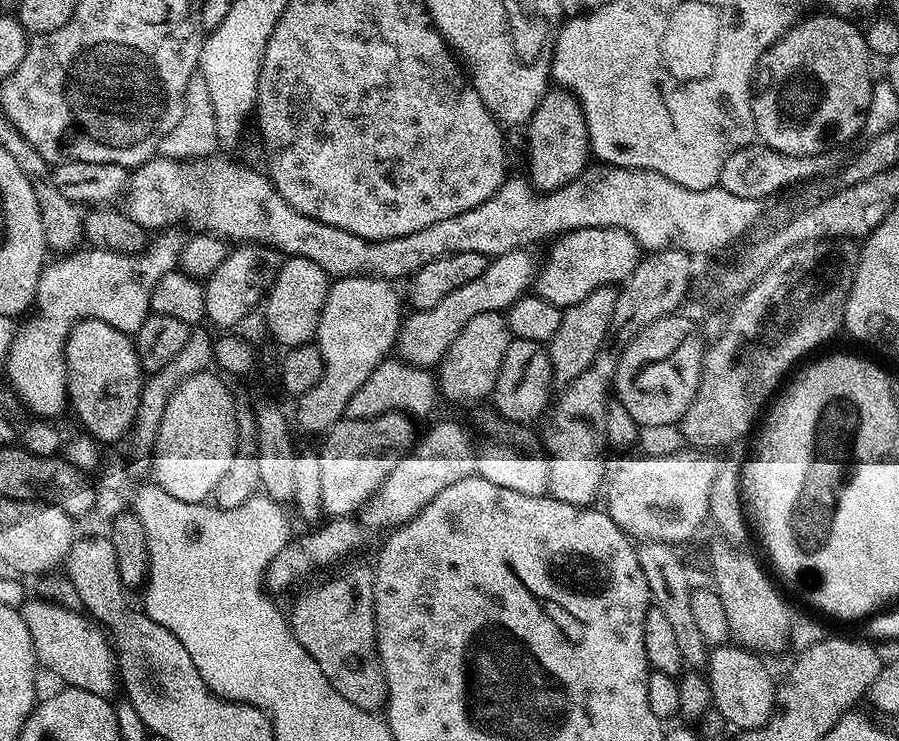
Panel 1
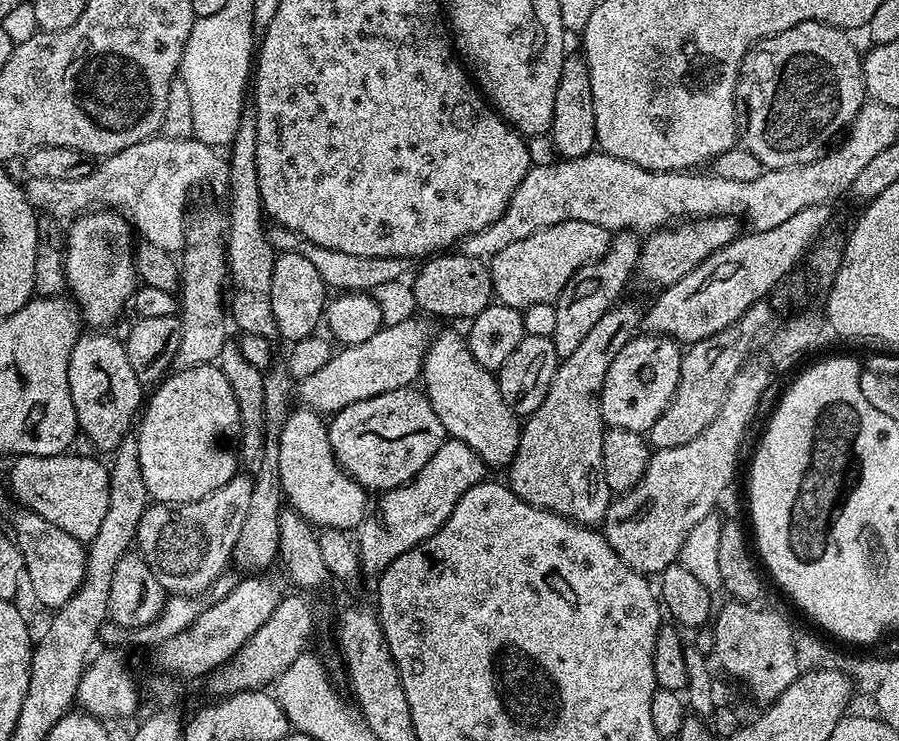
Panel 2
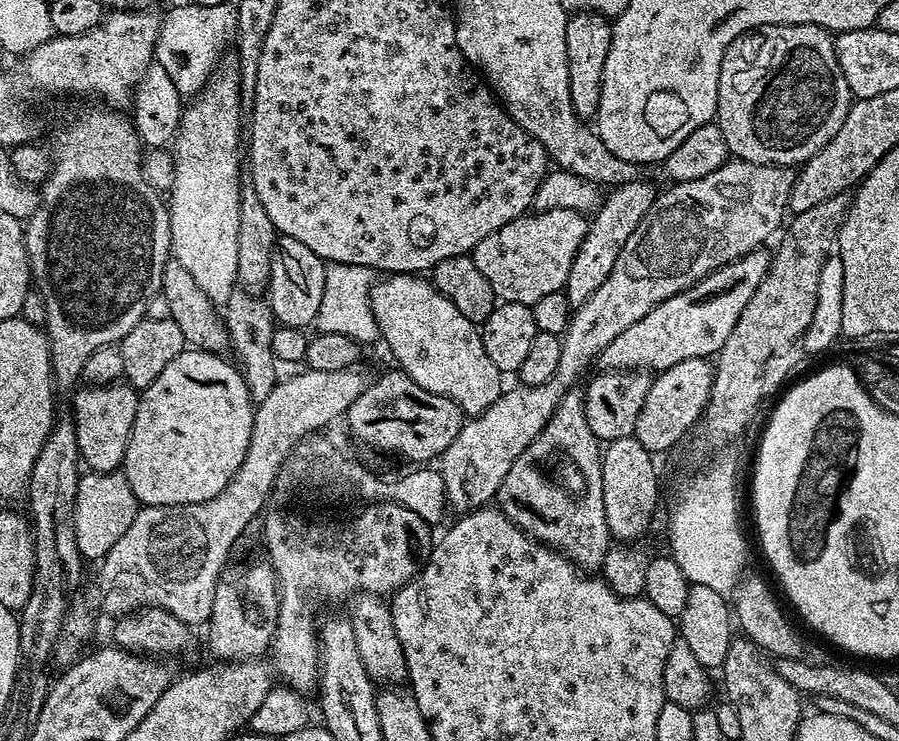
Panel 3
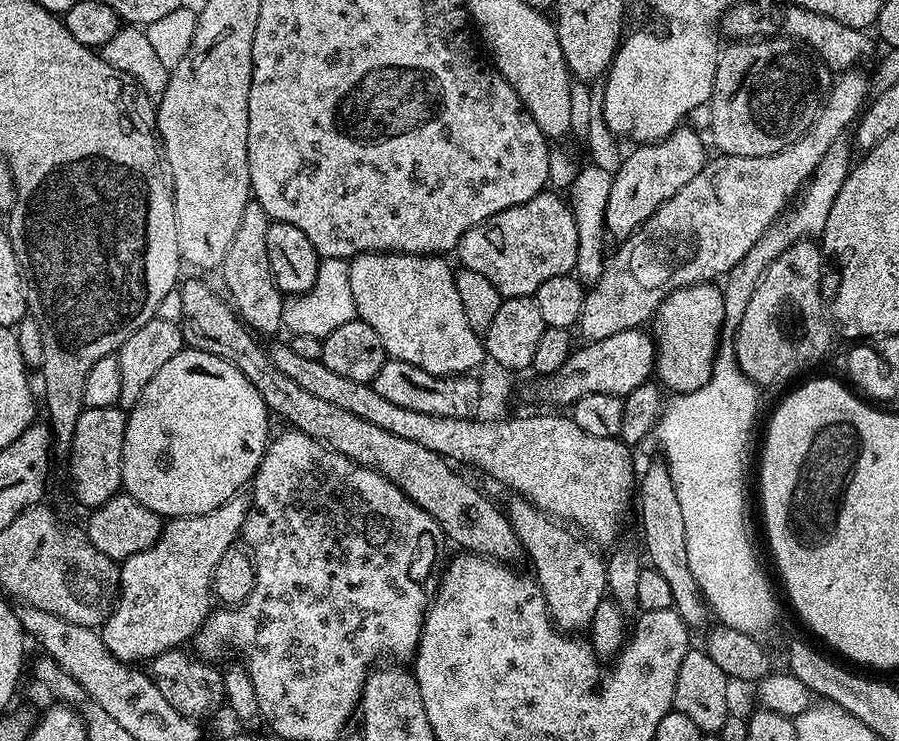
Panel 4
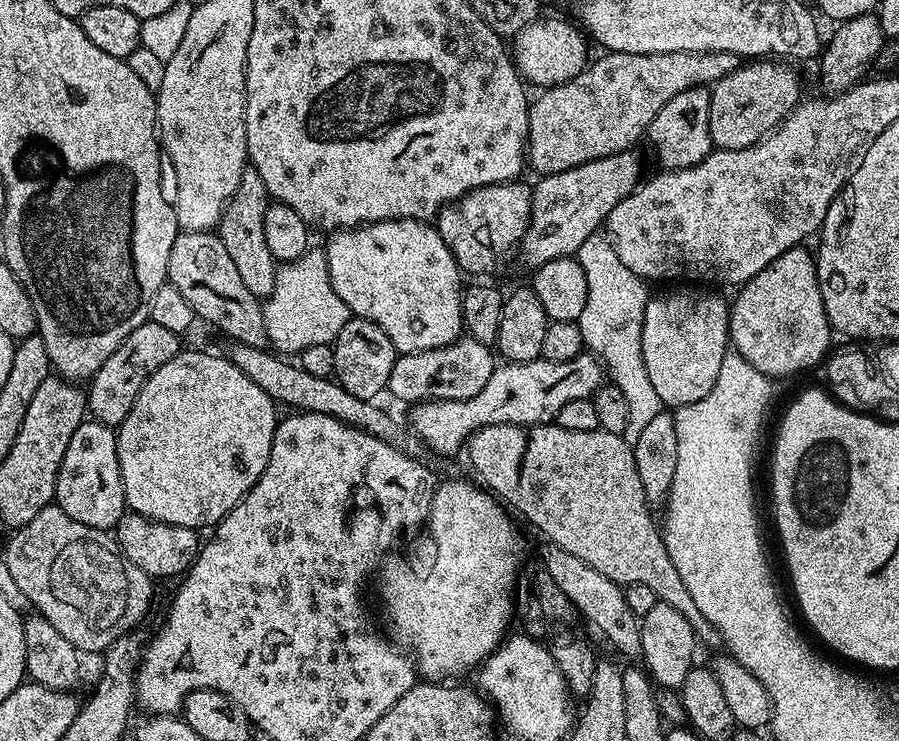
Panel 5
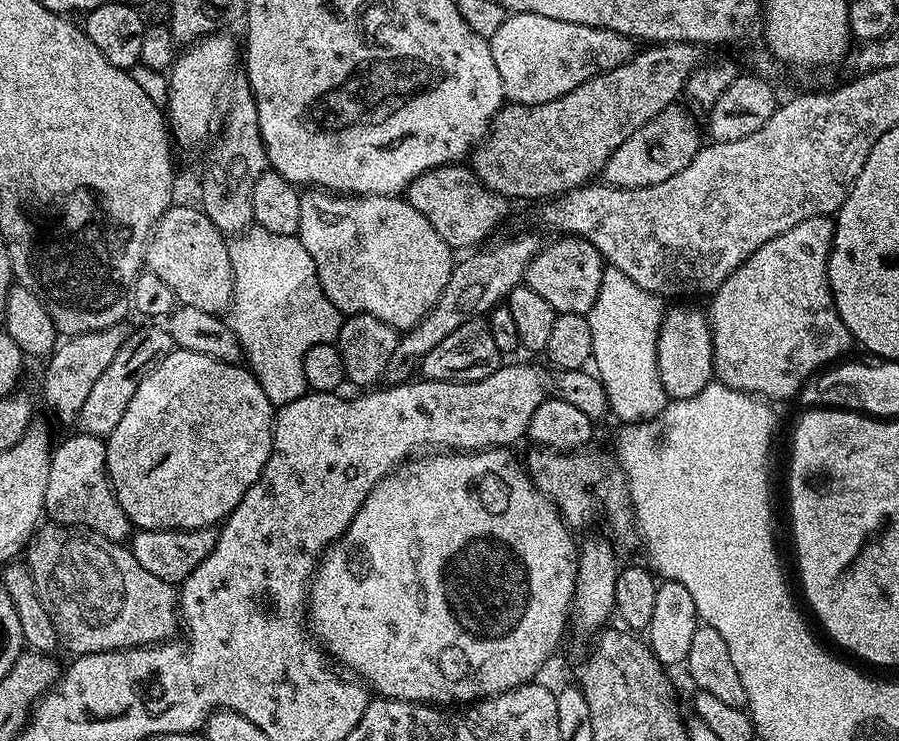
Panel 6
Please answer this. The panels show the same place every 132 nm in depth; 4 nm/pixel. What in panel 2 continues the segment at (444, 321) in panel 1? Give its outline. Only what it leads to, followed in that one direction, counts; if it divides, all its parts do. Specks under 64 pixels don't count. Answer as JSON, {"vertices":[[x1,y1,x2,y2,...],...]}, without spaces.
{"vertices":[[424,318,384,324,374,334,374,338,366,338,366,342,349,344,333,351,330,362,326,362,322,370,299,381,299,403,305,408,311,408,313,412,335,414,354,402,362,402,390,390,415,385,421,379,424,356,434,335,434,328,427,324,429,321,420,319]]}

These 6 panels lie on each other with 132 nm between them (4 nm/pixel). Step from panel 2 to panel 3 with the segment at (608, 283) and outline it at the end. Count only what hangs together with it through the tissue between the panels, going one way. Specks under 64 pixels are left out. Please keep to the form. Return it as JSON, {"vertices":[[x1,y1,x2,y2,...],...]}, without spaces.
{"vertices":[[641,178,615,185,609,192,612,193,609,196,607,193,601,199,591,217,586,238,582,246,578,246,578,254,574,254,574,266,570,266,568,280,562,289,564,295,574,306,586,302,598,290,602,282,606,282,627,238,634,233,634,228,638,226,639,220,647,214,651,204,656,200,658,188,655,188,647,178]]}

